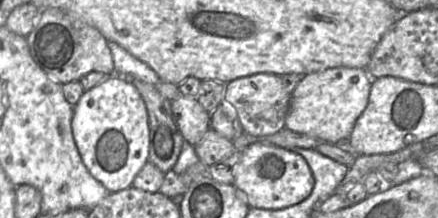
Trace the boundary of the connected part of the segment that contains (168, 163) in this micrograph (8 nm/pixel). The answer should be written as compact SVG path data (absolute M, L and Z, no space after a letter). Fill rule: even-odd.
M130 79L143 98L149 122L149 161L155 164L163 173L173 170L185 142L174 118L171 101L162 96L154 84L140 79Z

